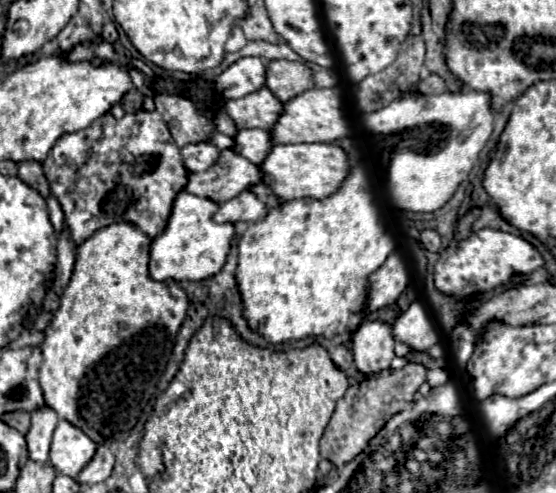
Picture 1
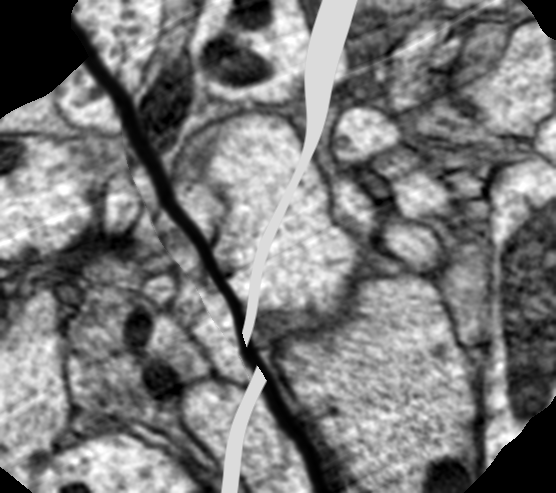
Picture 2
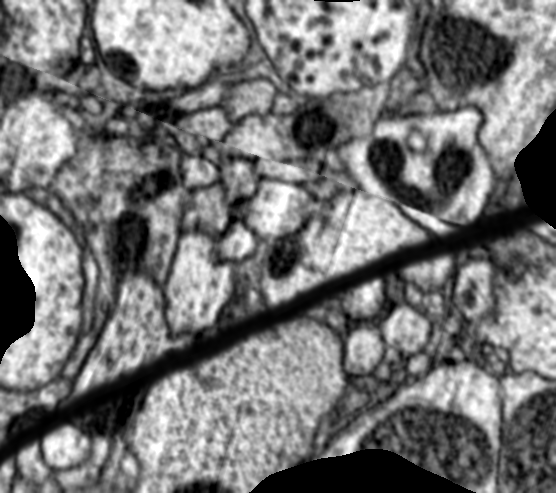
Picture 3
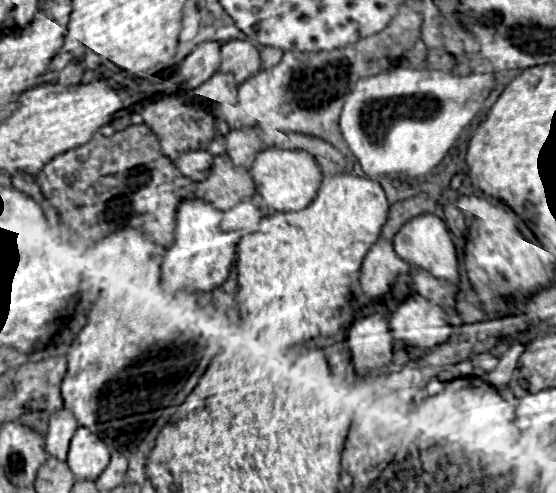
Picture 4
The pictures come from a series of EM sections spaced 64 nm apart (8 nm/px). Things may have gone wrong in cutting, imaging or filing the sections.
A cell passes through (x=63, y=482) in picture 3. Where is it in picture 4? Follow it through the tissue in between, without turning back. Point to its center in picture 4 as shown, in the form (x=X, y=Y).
(x=113, y=474)

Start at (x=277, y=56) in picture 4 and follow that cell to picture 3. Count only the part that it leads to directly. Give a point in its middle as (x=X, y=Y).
(x=283, y=104)

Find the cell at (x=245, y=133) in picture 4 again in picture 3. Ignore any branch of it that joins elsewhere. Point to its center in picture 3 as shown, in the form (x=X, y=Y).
(x=239, y=179)

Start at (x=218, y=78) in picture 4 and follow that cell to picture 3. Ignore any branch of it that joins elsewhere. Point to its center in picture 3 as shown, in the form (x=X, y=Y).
(x=209, y=126)

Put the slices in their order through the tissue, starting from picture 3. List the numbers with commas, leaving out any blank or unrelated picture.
3, 2, 1, 4

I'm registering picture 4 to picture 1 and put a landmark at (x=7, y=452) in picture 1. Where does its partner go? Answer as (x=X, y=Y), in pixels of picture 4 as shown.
(x=25, y=460)

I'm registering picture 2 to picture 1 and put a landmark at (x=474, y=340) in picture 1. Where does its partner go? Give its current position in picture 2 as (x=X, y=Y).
(x=476, y=118)

